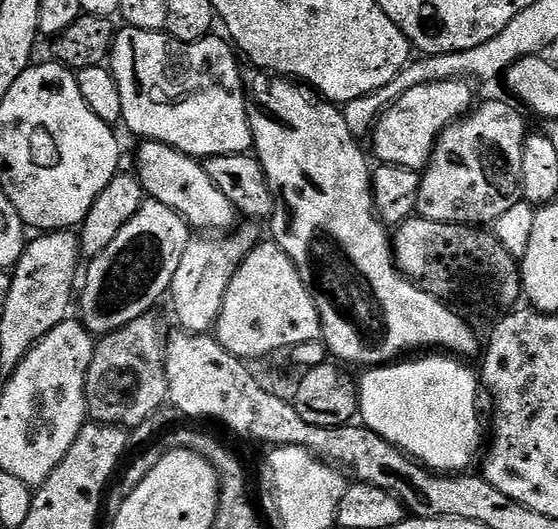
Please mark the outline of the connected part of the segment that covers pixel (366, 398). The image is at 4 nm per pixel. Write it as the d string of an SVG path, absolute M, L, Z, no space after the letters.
M423 354L420 360L411 360L415 358L403 358L393 364L384 364L378 368L368 368L358 377L359 385L359 416L362 423L370 432L376 432L381 438L385 438L393 446L397 446L406 452L413 460L419 461L424 468L431 469L432 472L440 474L463 474L468 471L467 468L476 460L481 452L481 444L479 448L479 412L475 409L475 403L479 400L479 392L481 396L481 380L475 372L470 368L470 363L464 362L462 359L456 358L450 354Z

